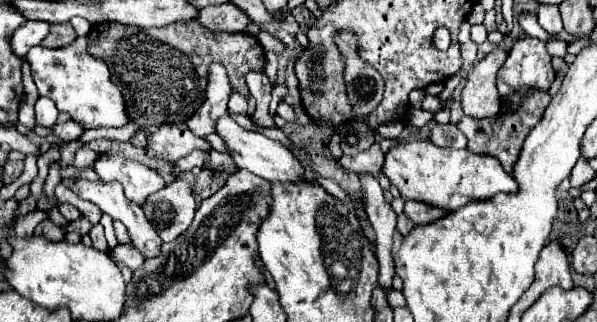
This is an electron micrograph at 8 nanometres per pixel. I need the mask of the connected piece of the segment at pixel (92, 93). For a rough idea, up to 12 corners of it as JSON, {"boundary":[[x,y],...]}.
{"boundary":[[87,36],[25,58],[39,94],[83,128],[127,124]]}

